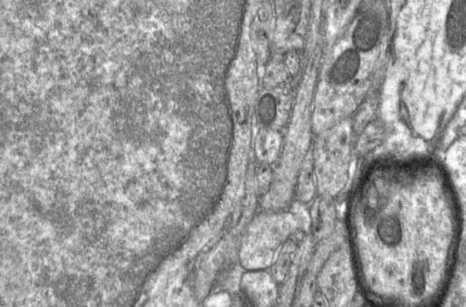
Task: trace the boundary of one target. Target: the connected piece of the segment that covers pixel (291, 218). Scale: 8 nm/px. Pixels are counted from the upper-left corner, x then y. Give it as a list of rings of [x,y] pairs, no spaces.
[[[259,210],[241,238],[239,263],[246,271],[270,269],[281,246],[298,230],[301,222],[290,211]]]

